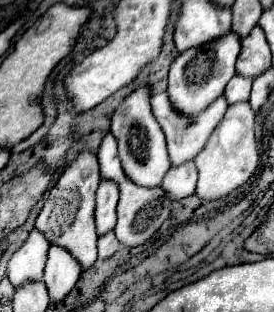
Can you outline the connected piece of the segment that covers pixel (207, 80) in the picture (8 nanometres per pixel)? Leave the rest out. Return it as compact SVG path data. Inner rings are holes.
M227 33L227 37L219 37L219 41L209 41L207 45L199 45L195 49L187 49L187 53L181 53L169 69L169 99L173 107L179 113L193 115L205 109L211 101L215 101L227 81L235 75L235 59L239 55L239 37L235 33Z

